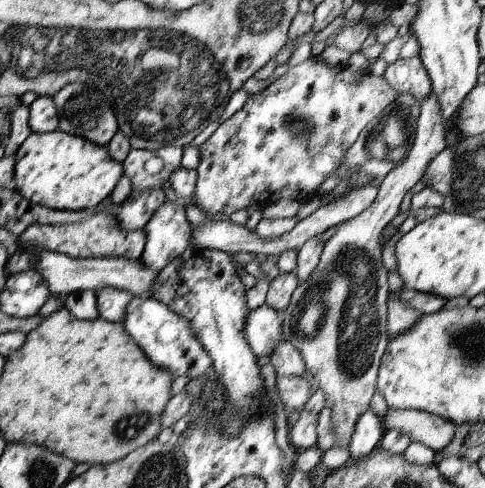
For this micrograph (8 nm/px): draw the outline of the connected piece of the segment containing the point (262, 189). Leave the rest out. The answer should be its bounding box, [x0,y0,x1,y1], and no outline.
[195,57,399,217]

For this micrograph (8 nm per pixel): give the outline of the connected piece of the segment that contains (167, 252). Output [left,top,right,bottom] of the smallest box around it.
[142,202,192,272]

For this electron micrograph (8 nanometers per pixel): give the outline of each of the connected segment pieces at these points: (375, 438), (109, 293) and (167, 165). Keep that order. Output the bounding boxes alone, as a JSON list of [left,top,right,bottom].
[[349,407,385,460],[96,287,134,324],[122,145,184,190]]

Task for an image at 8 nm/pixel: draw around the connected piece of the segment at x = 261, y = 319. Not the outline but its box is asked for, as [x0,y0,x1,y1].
[247,304,283,361]

